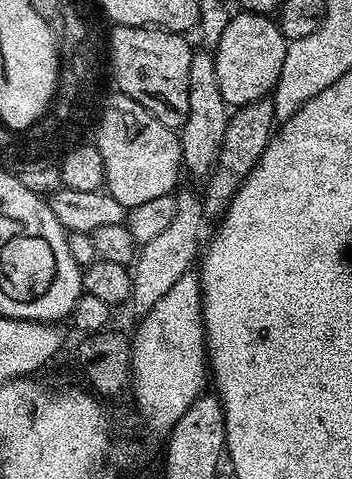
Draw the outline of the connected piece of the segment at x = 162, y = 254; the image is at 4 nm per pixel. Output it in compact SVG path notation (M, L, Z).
M183 190L176 195L177 207L170 226L155 236L155 240L140 247L139 257L132 267L133 297L131 306L138 310L138 315L143 316L151 308L155 308L155 304L159 304L159 300L163 300L163 296L167 296L167 292L172 286L182 276L190 273L198 261L199 246L197 250L197 241L201 238L201 229L204 228L205 222L207 223L205 204L198 195L196 198L191 191Z

